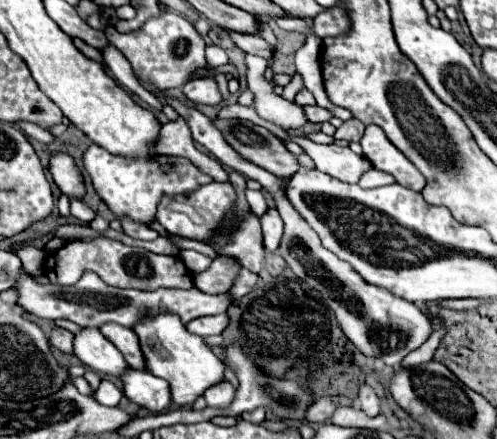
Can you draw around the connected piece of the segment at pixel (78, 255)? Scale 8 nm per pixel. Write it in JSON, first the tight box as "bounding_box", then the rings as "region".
{"bounding_box":[46,237,194,291],"region":[[[98,237],[92,241],[70,241],[60,251],[50,253],[46,259],[46,275],[52,283],[72,286],[78,283],[82,271],[94,271],[112,287],[122,287],[122,289],[154,291],[160,287],[180,287],[180,289],[194,287],[192,275],[178,255],[156,255],[146,249],[128,247],[108,237]]]}

